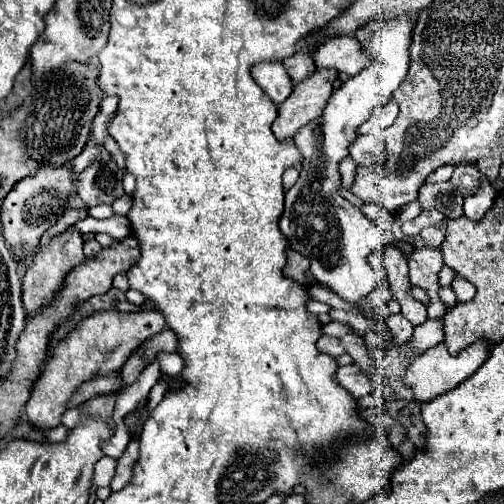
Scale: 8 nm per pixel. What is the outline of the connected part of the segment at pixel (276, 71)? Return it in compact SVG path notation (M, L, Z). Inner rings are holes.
M270 62L270 64L256 64L252 68L252 76L256 84L276 102L282 104L290 92L292 92L292 80L286 74L282 62Z

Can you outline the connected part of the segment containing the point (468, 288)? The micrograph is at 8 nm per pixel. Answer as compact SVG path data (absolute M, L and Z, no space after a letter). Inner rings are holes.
M456 274L456 278L452 280L452 290L456 292L456 298L458 298L460 304L472 300L474 294L476 294L474 284L470 284L466 278L462 278L462 276L458 276L458 274Z

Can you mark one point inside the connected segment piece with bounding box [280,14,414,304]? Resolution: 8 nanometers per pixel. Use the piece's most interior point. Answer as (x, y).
(318, 221)

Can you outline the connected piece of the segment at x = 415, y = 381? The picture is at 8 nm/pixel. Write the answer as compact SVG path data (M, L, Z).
M478 340L474 344L470 344L468 348L464 348L460 354L452 356L446 348L446 344L436 344L434 348L430 348L428 352L420 354L418 358L414 358L408 366L406 372L406 384L412 388L416 400L420 402L428 402L440 394L446 394L448 390L456 388L460 382L464 382L468 376L472 376L490 356L490 344L488 340Z

